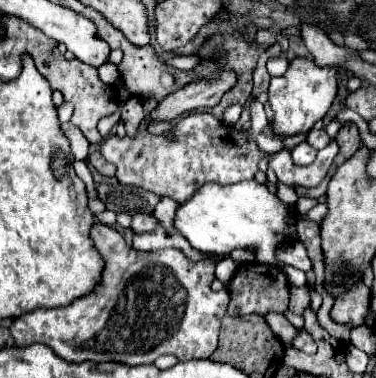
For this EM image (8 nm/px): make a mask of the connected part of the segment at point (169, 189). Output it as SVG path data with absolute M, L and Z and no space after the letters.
M260 101L250 107L250 129L244 133L244 141L236 143L234 127L224 125L212 113L190 113L182 117L168 135L152 135L148 129L136 131L134 137L112 135L104 139L100 151L108 163L116 165L116 179L122 185L134 185L156 195L166 195L176 203L186 203L206 183L234 185L242 179L254 179L258 163L266 153L258 147L256 137L262 135L268 125L268 117Z

